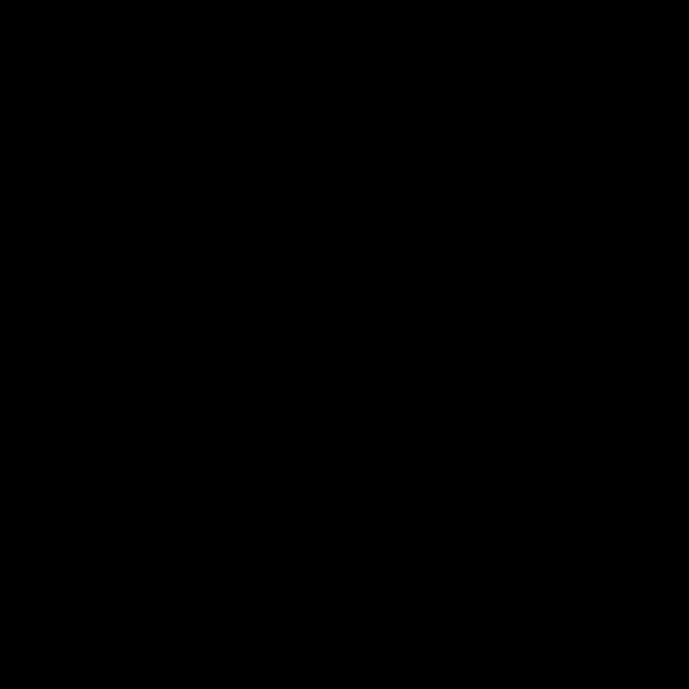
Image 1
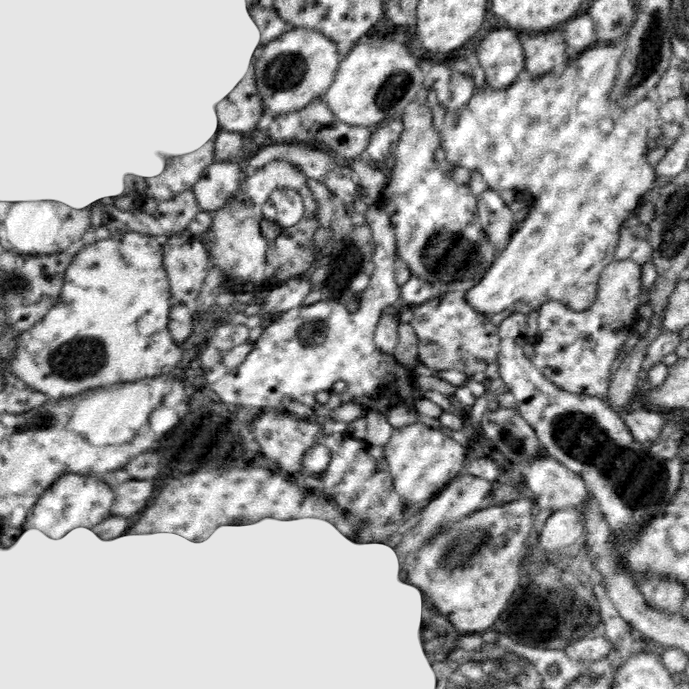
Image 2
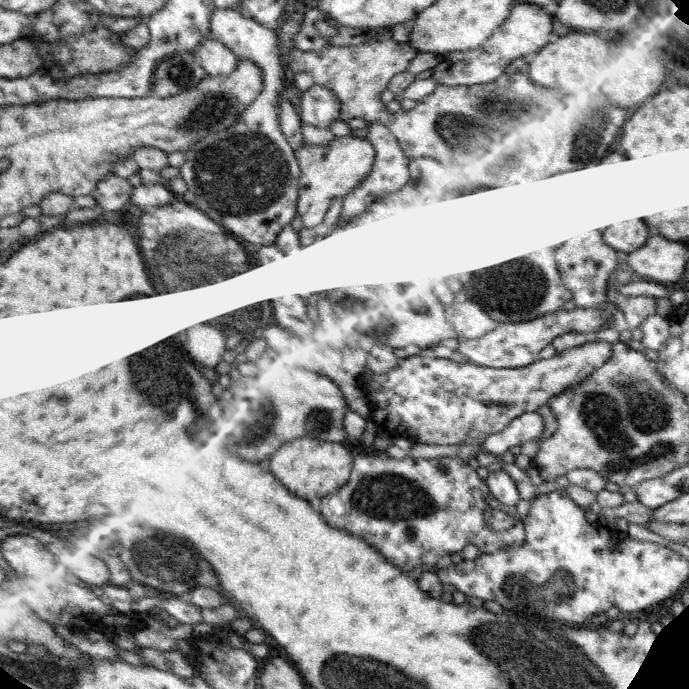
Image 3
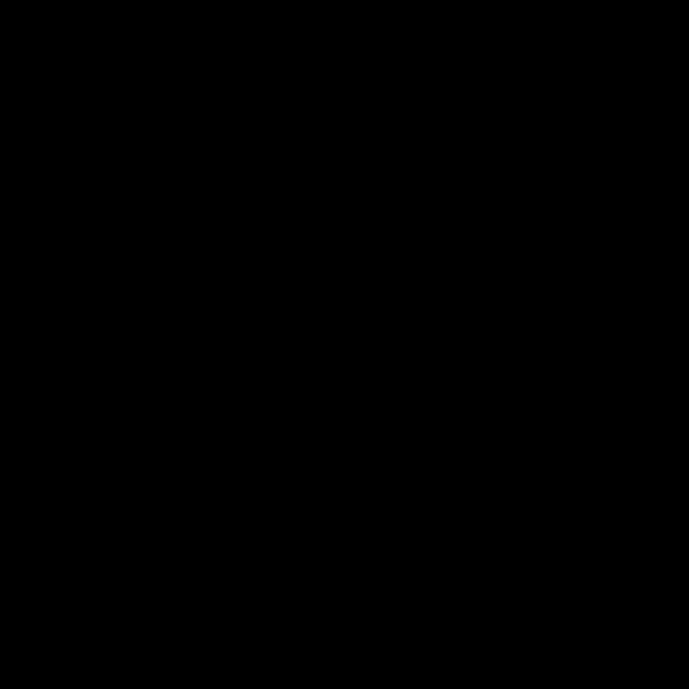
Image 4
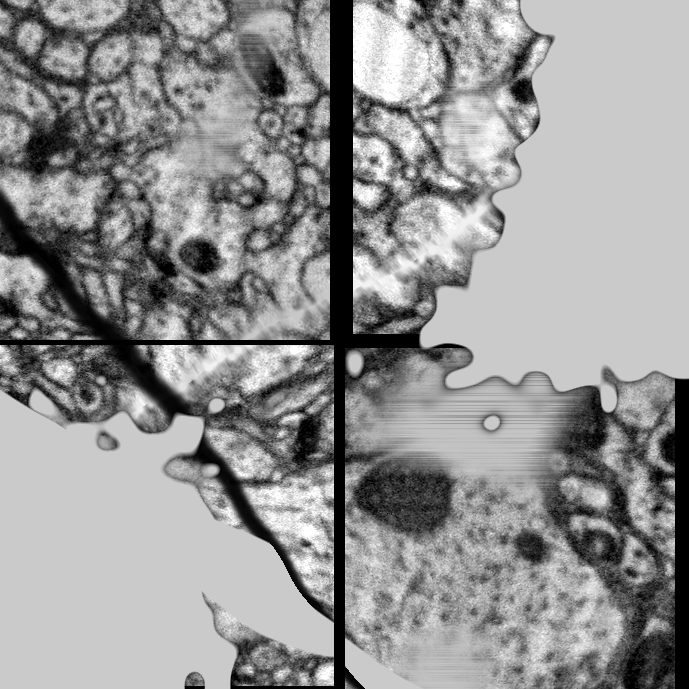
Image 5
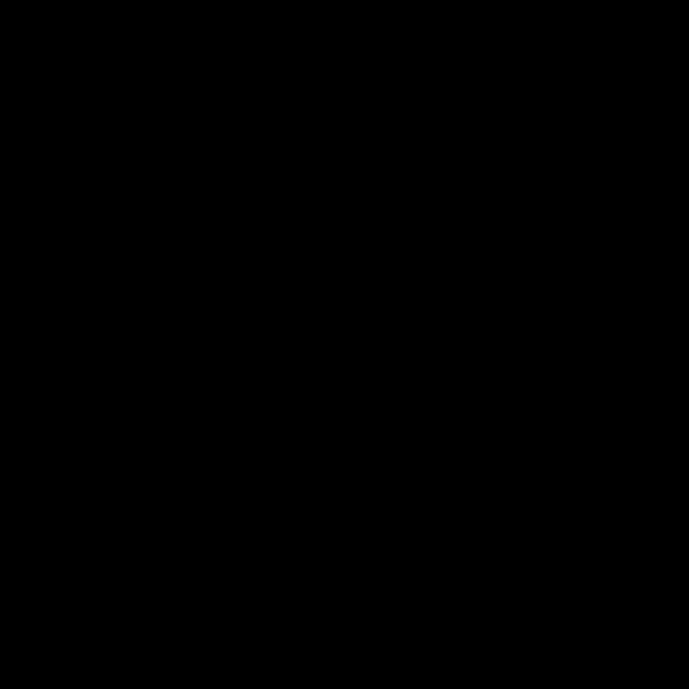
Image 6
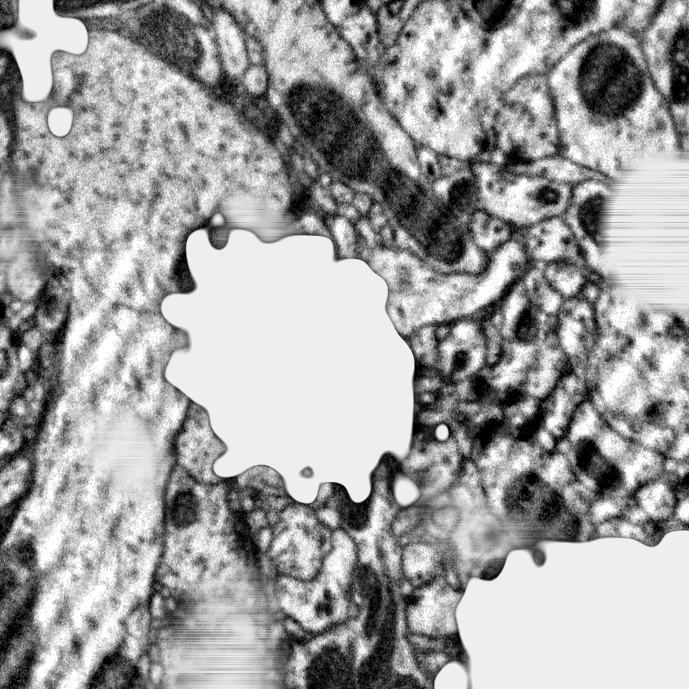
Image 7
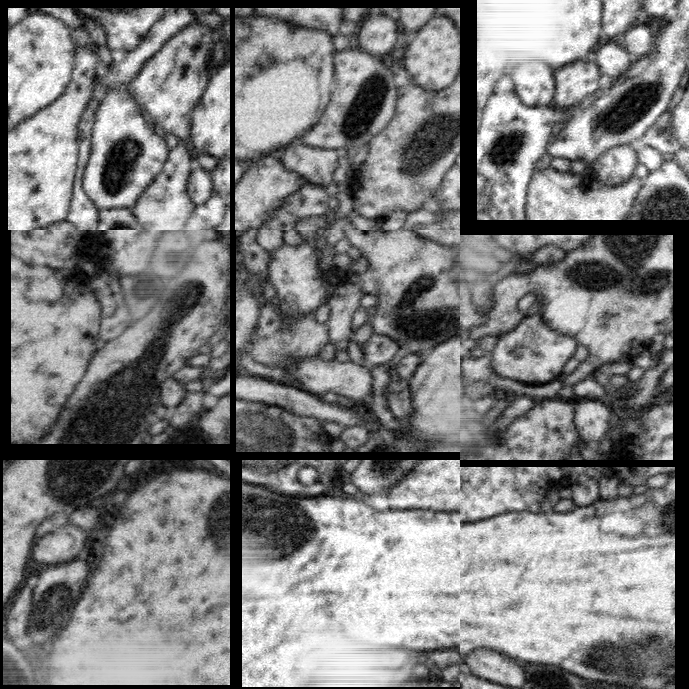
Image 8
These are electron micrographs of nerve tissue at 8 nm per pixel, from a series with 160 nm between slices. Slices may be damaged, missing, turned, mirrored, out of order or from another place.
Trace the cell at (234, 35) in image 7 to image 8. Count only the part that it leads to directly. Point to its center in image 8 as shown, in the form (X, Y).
(62, 545)

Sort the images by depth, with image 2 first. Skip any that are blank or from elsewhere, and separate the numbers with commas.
2, 5, 8, 7, 3

